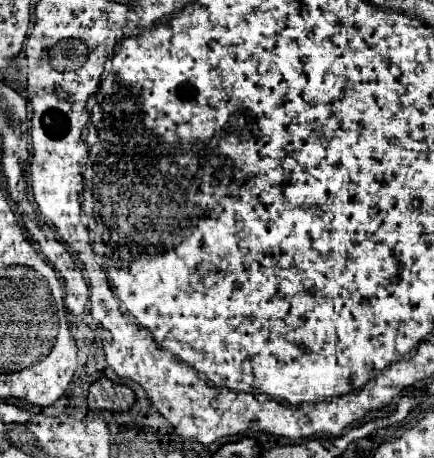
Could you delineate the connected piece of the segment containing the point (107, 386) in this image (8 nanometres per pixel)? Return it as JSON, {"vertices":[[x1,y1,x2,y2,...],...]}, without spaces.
{"vertices":[[98,378,90,386,90,394,88,394,88,408,90,410,120,412,120,410,132,408,134,402,136,402,136,394,130,386,116,384,108,378]]}

